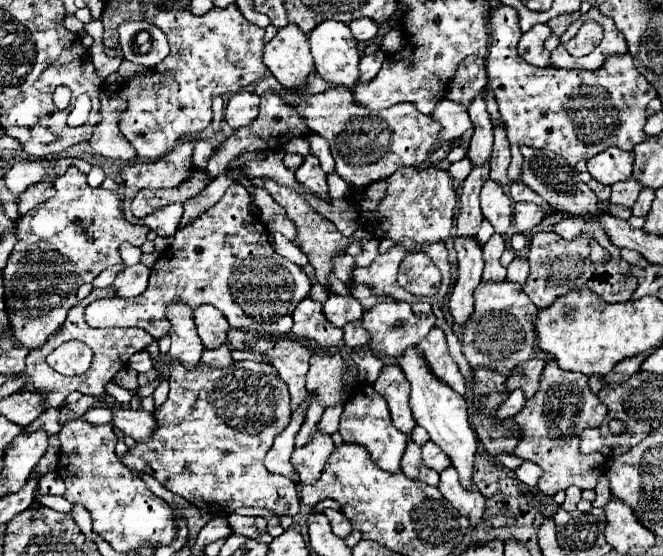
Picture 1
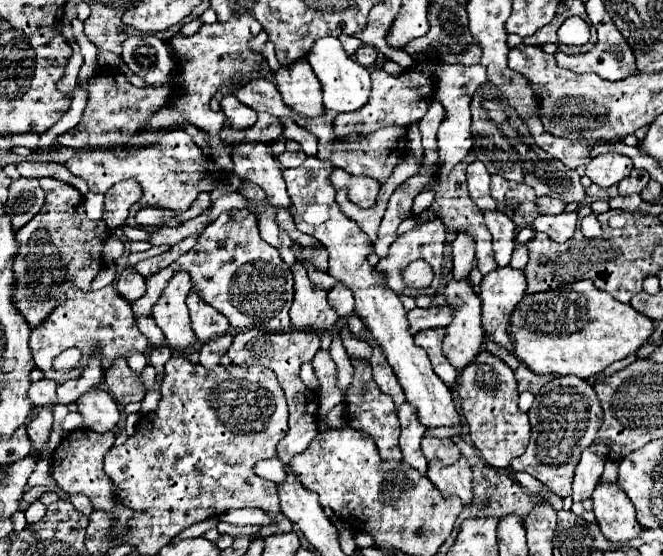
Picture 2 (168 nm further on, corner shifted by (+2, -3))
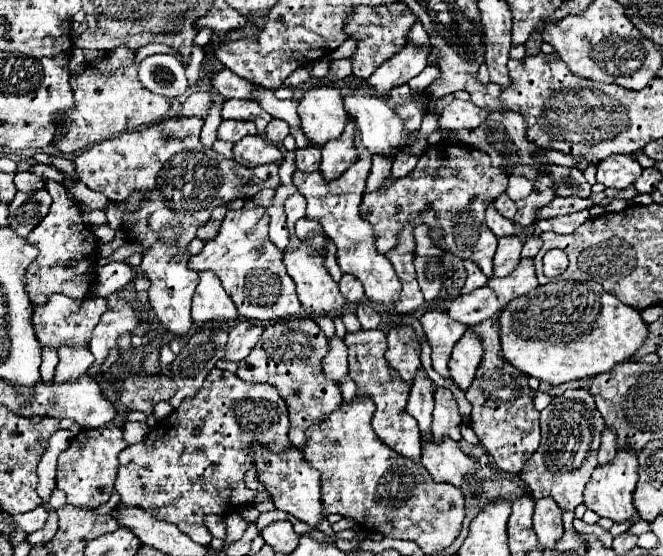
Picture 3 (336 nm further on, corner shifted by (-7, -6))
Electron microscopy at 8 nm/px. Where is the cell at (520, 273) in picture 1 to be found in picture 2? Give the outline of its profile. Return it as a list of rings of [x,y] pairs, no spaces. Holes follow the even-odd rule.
[[[520,245],[520,247],[514,249],[514,255],[512,255],[512,261],[510,261],[510,267],[522,271],[522,269],[526,267],[526,263],[528,263],[528,249],[526,249],[524,245]]]

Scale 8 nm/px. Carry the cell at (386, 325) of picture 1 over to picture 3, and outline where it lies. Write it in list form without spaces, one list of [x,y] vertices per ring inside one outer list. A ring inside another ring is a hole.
[[[483,286],[483,288],[473,290],[471,294],[459,296],[451,304],[449,316],[467,326],[473,326],[483,320],[495,318],[499,314],[499,310],[501,310],[501,304],[497,300],[497,294],[489,286]]]

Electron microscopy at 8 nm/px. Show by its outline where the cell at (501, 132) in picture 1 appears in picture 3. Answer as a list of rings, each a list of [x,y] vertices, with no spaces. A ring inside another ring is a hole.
[[[501,194],[501,196],[495,200],[495,208],[497,208],[497,212],[501,212],[501,216],[513,220],[513,216],[515,216],[515,202],[509,200],[507,194]]]

